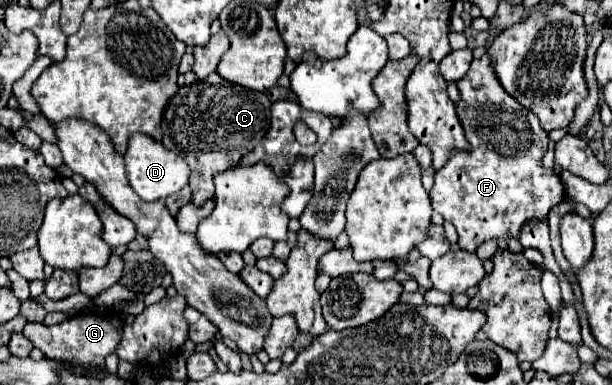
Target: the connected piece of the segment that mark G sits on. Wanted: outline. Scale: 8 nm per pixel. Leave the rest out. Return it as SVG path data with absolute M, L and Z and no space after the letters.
M90 305L84 311L52 327L42 323L26 323L22 333L34 343L34 347L38 347L50 359L62 359L78 367L84 367L84 365L104 367L104 357L114 353L118 347L118 341L122 337L122 327L124 327L124 321L116 309Z

